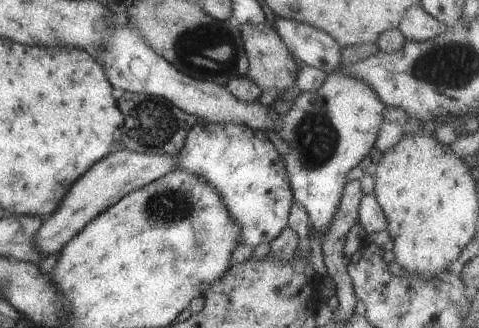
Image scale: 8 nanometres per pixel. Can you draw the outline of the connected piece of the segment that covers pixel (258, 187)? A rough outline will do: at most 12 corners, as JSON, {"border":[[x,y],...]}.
{"border":[[199,121],[177,168],[222,194],[240,243],[270,243],[295,201],[265,131]]}

